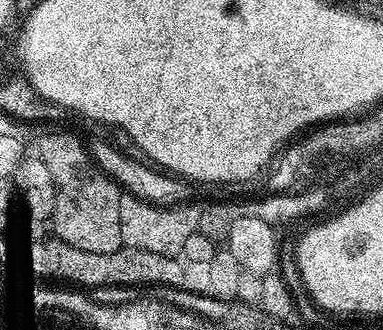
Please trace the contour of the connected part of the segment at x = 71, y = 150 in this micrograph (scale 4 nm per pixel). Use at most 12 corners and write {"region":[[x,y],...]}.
{"region":[[62,131],[55,236],[98,255],[124,245],[122,191]]}

